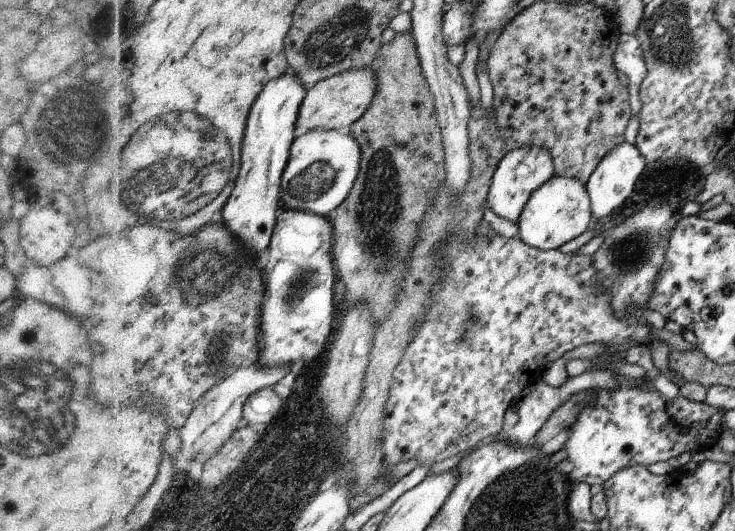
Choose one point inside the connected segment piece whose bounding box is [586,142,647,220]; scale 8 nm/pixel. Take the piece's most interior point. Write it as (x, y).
(612, 183)

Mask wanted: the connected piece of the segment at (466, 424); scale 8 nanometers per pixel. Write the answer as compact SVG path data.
M476 232L468 236L466 233L450 233L437 246L434 259L441 265L441 274L437 281L437 289L433 292L431 306L427 309L426 315L417 327L411 342L406 346L404 355L393 373L393 380L389 391L388 401L385 403L383 419L383 442L382 464L384 467L398 465L401 462L415 460L419 466L433 465L441 461L452 458L452 456L472 451L484 442L492 440L502 430L504 430L504 417L509 407L513 407L520 401L522 390L536 384L545 374L545 370L554 361L560 359L575 348L590 343L604 343L606 345L644 345L649 344L653 335L658 335L661 341L676 348L679 352L686 352L696 348L691 343L684 340L682 334L673 334L672 331L663 328L656 330L654 326L649 327L644 323L627 323L623 319L618 319L613 309L611 294L607 293L599 283L599 272L595 268L595 262L590 255L575 255L574 253L564 253L559 249L542 251L531 248L519 238L507 238L499 234L492 235L489 239L478 240Z

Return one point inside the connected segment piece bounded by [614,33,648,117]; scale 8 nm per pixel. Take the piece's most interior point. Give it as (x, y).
(628, 58)

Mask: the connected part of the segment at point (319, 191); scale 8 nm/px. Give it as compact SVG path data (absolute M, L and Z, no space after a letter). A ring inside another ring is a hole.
M317 129L300 133L293 145L291 162L284 176L283 207L328 217L352 195L361 167L360 142L351 132Z

